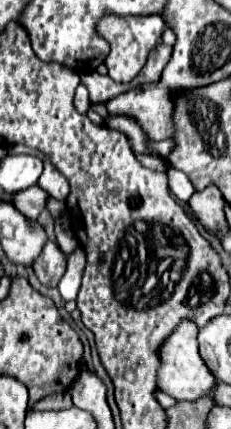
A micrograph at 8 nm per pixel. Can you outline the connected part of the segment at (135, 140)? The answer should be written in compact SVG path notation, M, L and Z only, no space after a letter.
M109 116L109 118L105 118L105 124L113 130L123 132L135 152L147 154L147 150L145 150L147 134L141 130L141 126L133 118L129 118L129 116Z

